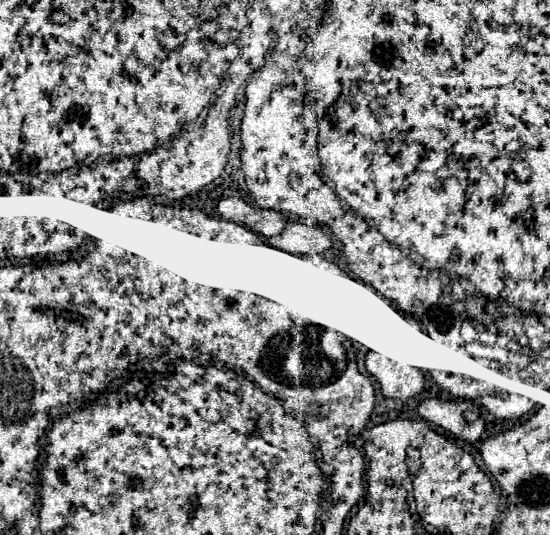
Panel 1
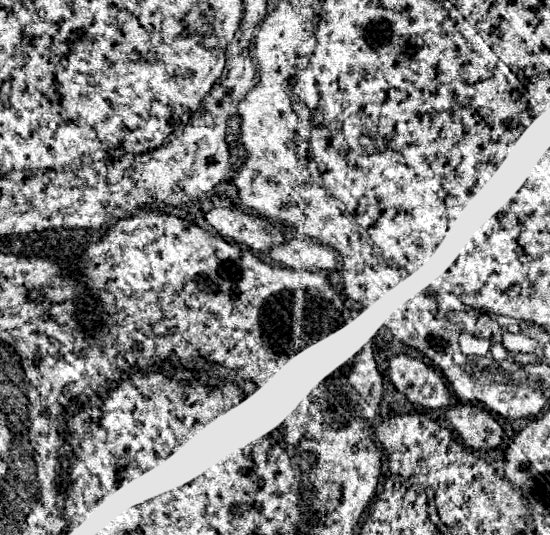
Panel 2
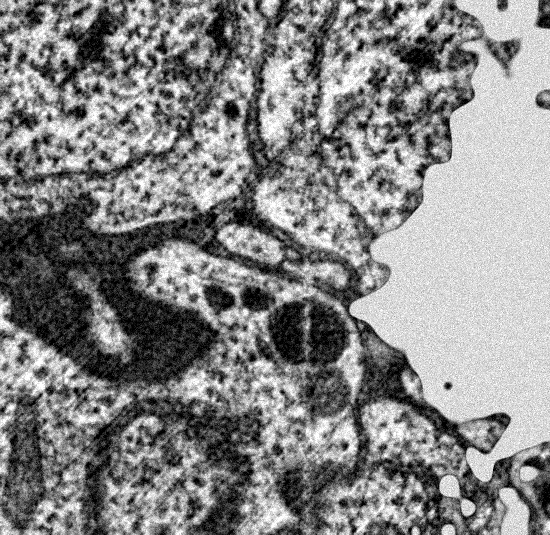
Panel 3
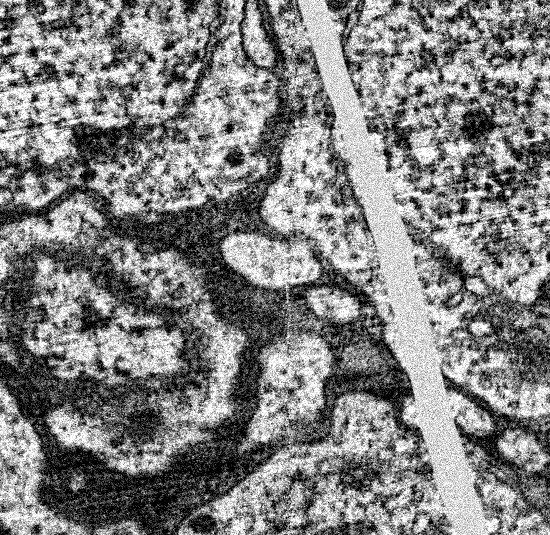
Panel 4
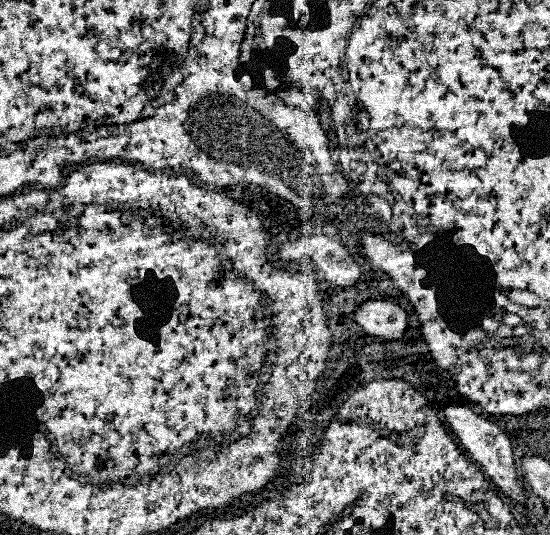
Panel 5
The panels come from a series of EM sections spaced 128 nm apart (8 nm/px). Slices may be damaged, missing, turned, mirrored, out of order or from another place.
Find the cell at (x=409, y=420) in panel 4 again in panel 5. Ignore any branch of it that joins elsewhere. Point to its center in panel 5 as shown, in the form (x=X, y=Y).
(x=487, y=442)

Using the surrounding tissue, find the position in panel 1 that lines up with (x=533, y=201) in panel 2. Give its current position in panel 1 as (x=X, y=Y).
(x=533, y=164)

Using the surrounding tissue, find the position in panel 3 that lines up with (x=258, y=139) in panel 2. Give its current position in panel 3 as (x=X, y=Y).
(x=264, y=146)

